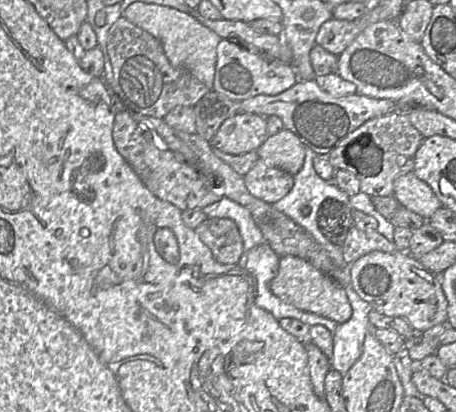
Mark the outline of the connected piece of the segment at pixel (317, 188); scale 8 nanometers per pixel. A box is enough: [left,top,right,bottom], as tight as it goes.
[273,148,351,287]

